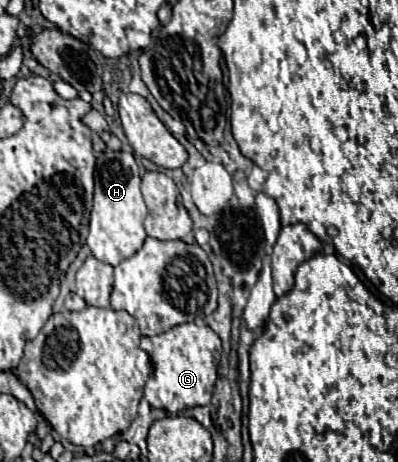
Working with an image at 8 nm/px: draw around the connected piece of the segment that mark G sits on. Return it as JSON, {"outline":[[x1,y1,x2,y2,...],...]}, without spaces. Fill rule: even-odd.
{"outline":[[182,323,166,333,142,337,140,347,150,355,150,361,154,365,154,375,146,381,143,391,143,397,150,403,150,407,177,414,178,411,210,403,222,345,220,337,208,325]]}

